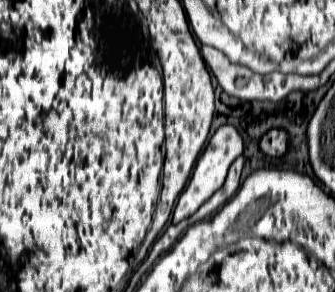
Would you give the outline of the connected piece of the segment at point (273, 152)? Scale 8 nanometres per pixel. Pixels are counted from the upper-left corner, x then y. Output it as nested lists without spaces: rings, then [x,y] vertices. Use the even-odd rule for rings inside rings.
[[[271,129],[263,135],[259,147],[269,157],[283,157],[289,147],[289,133],[285,129]]]

